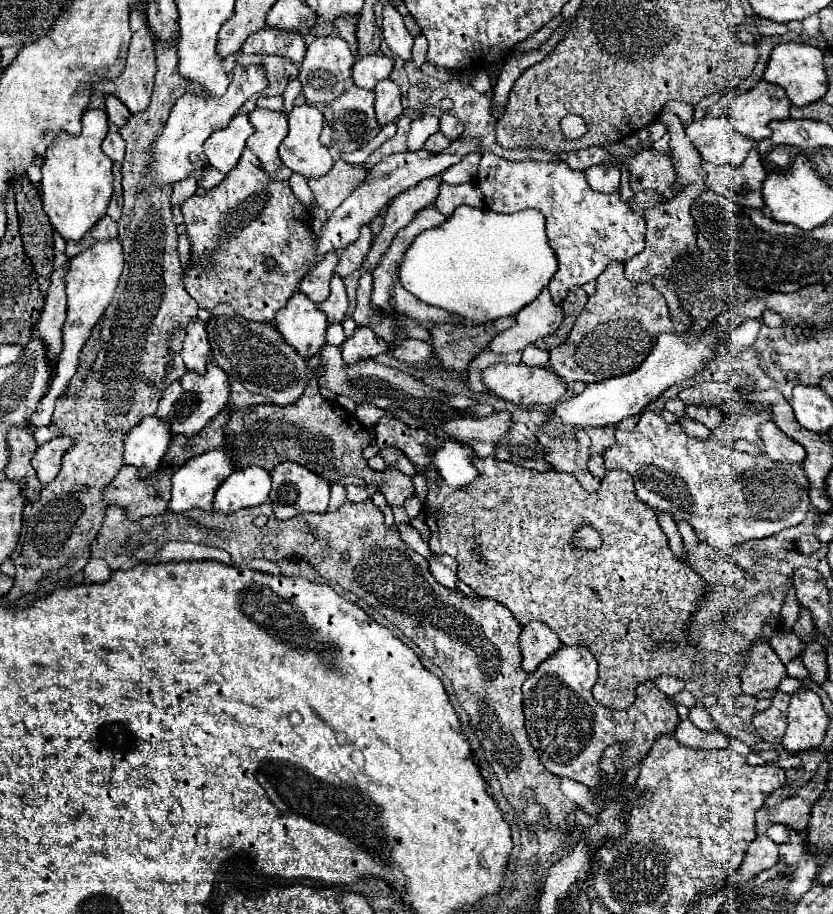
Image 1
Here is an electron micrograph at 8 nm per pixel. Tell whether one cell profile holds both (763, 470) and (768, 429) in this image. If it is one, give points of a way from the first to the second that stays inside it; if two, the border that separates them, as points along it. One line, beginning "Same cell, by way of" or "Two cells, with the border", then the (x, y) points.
Two cells, with the border (770, 419), (764, 421), (759, 428), (760, 437), (764, 444), (765, 456), (771, 462), (780, 465), (802, 465)

